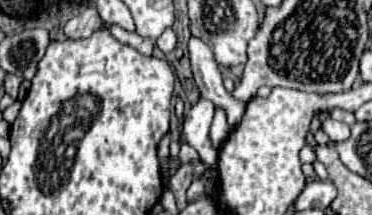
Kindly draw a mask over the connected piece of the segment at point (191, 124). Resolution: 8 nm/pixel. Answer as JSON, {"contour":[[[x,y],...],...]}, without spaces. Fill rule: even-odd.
{"contour":[[[199,100],[183,120],[183,140],[191,148],[195,148],[205,164],[213,164],[217,160],[217,152],[209,142],[209,128],[213,120],[213,104],[209,100]]]}

